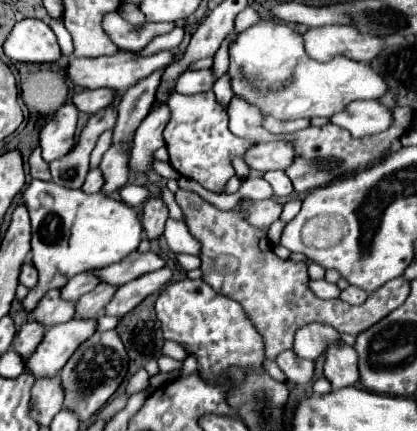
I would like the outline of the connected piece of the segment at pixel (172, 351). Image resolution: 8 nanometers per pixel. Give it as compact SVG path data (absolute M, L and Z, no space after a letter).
M165 342L165 346L161 348L161 354L163 356L169 356L173 360L183 360L185 358L185 348L183 346L177 346L175 342Z

